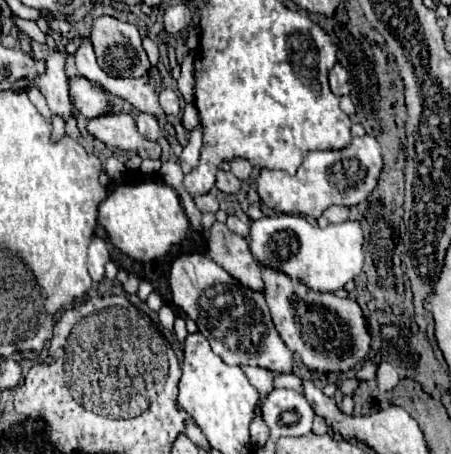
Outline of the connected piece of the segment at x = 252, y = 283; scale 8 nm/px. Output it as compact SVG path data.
M214 222L208 238L208 252L216 264L220 264L232 278L244 284L250 290L264 290L260 266L254 264L254 256L250 256L248 240L236 236L228 230L226 224Z

